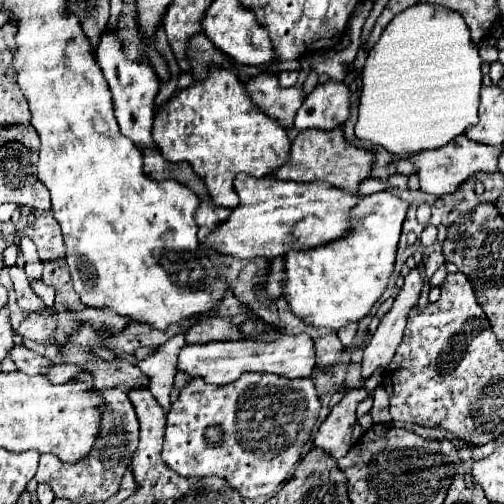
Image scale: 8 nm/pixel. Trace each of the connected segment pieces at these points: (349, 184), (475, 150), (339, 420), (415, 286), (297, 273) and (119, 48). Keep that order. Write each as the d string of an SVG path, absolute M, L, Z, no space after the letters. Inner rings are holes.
M339 127L331 129L329 133L321 129L309 129L309 131L301 131L291 141L287 163L271 171L269 177L291 179L291 181L327 181L343 191L357 191L357 185L369 177L371 161L373 161L373 153L349 145Z
M457 135L445 147L439 147L439 149L433 149L433 151L419 151L415 155L409 155L407 159L417 167L415 175L419 177L421 191L433 193L433 195L441 197L441 195L453 193L467 177L471 177L477 171L493 173L497 169L497 159L501 155L501 149L503 147L491 147L491 145L483 145L483 143L471 143L471 139L467 139L465 135Z
M345 387L345 397L331 409L327 419L321 423L319 431L315 433L315 445L329 451L335 459L347 455L351 449L351 433L357 421L355 409L367 397L365 389Z
M417 265L405 277L405 283L403 283L399 295L395 297L391 311L381 319L375 335L371 337L369 345L365 347L363 371L361 371L363 379L367 379L377 367L387 367L391 363L391 359L403 339L405 321L407 321L411 309L415 307L421 289L423 289L423 273L421 273L421 265Z
M371 193L359 199L359 203L351 209L353 227L343 235L343 239L335 239L333 243L323 243L313 249L293 249L285 259L285 281L283 281L283 299L287 299L291 311L299 315L307 325L313 327L327 327L331 331L341 329L351 321L363 319L373 303L381 297L387 287L387 279L393 271L395 251L401 235L401 221L403 221L403 201L391 199L385 193Z
M105 29L99 45L97 45L97 63L109 83L115 103L115 117L123 135L127 135L133 143L143 147L155 147L151 129L155 115L155 95L159 91L159 79L148 62L132 61L123 55L123 41L119 33ZM143 67L143 69L141 69Z

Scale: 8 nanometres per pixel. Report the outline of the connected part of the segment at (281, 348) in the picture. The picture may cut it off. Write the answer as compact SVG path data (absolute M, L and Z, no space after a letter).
M281 333L271 343L261 341L211 341L207 345L185 345L179 353L177 369L189 373L191 377L203 377L207 383L233 383L245 371L259 371L259 373L275 373L287 379L301 379L311 377L315 369L315 347L309 335L287 335Z

